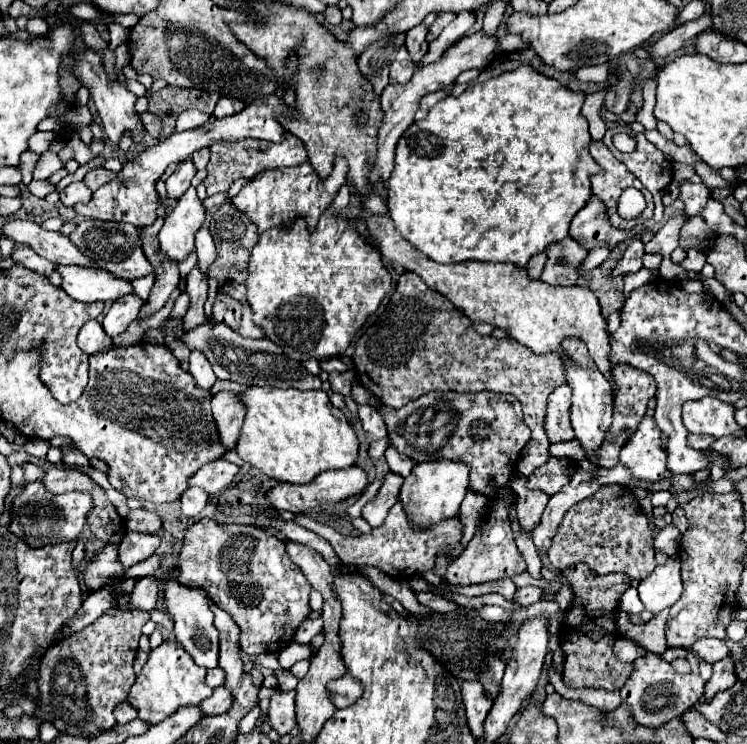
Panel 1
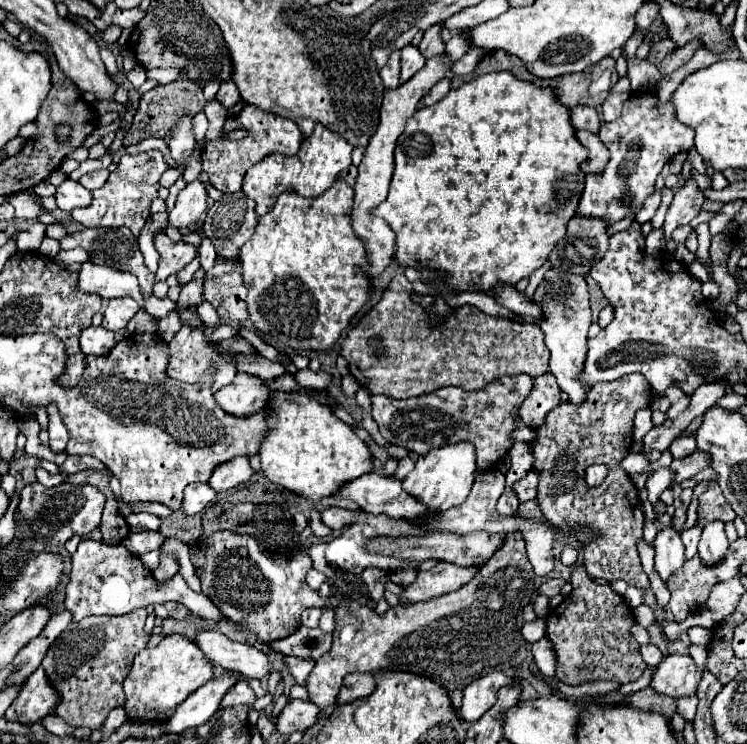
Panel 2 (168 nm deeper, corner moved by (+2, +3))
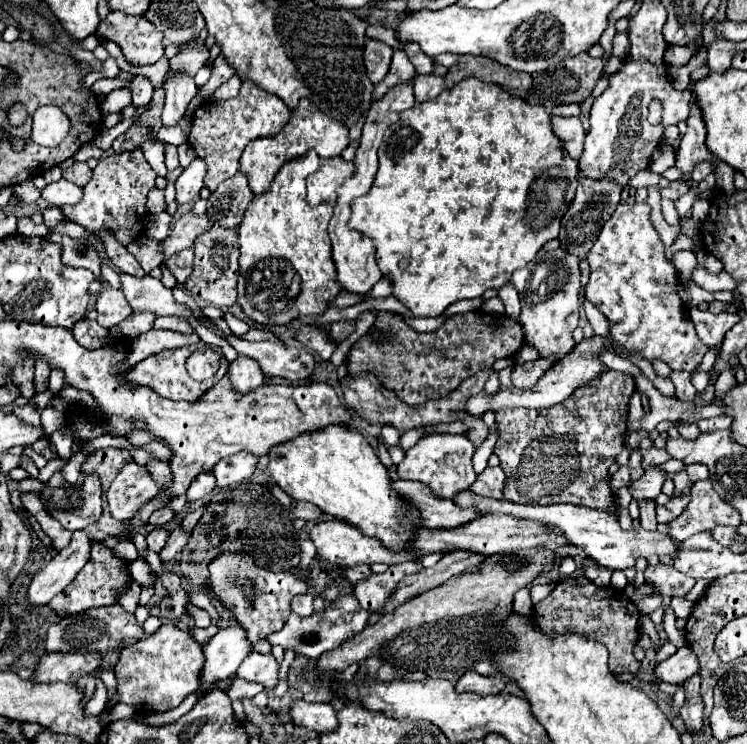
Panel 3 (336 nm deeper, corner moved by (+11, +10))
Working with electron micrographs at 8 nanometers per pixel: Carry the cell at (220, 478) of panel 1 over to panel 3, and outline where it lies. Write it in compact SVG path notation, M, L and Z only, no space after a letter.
M240 452L240 454L232 454L224 460L220 460L220 464L216 464L216 468L212 470L212 474L216 476L216 482L220 488L226 486L234 486L244 482L256 468L256 456L252 456L250 452Z

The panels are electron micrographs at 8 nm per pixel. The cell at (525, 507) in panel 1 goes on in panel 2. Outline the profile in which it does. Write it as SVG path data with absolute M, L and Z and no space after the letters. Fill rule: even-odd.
M509 533L505 539L505 545L477 571L475 579L471 579L465 587L445 593L437 599L413 603L413 605L397 605L391 607L385 615L377 615L373 609L367 607L367 611L355 611L359 607L353 601L343 599L339 609L335 609L335 631L333 631L333 647L327 655L323 655L319 661L315 661L315 669L307 679L307 691L311 701L325 709L337 701L337 693L341 689L341 683L345 675L361 671L411 671L415 675L425 675L429 679L435 679L443 689L465 689L471 681L491 673L491 671L511 671L521 667L529 657L529 643L521 635L523 627L523 607L531 601L535 589L535 575L533 567L525 553L525 541L519 533ZM345 625L355 627L355 641L341 645L339 643L339 631Z

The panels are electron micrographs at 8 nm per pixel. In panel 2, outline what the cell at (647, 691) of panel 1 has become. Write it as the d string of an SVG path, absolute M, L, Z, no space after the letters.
M667 655L653 675L651 687L657 693L669 695L673 699L683 695L693 695L697 683L701 681L701 671L689 655Z

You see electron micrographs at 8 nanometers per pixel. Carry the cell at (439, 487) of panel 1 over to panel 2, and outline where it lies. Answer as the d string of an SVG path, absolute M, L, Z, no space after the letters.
M455 443L443 445L439 449L431 449L429 453L417 457L415 469L403 479L403 489L413 497L421 499L431 509L451 509L461 505L475 481L475 451L471 443Z

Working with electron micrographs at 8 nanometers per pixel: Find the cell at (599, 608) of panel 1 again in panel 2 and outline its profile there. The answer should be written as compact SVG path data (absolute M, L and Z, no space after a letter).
M573 567L573 591L547 617L547 639L557 653L557 677L567 685L581 685L585 681L609 679L629 683L641 677L645 661L639 653L639 643L633 639L629 627L635 623L633 607L611 589L589 579L585 567Z

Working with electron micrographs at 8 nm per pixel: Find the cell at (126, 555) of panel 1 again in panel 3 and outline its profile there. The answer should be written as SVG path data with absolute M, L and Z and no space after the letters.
M156 528L156 530L152 530L152 532L146 536L148 548L152 548L154 552L160 552L160 550L164 548L166 540L168 540L168 530L164 530L164 528Z

